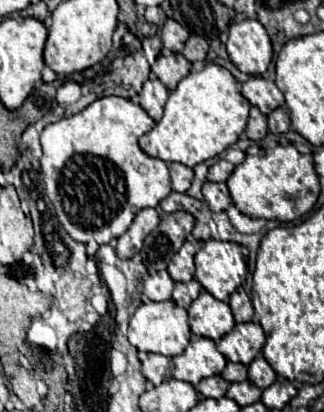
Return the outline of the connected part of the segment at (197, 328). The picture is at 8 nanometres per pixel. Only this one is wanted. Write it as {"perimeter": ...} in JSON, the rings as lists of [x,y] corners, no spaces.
{"perimeter":[[[202,291],[200,297],[190,305],[190,329],[198,337],[208,337],[214,343],[224,337],[224,333],[230,333],[236,325],[232,309],[228,303],[218,301],[208,291]]]}

